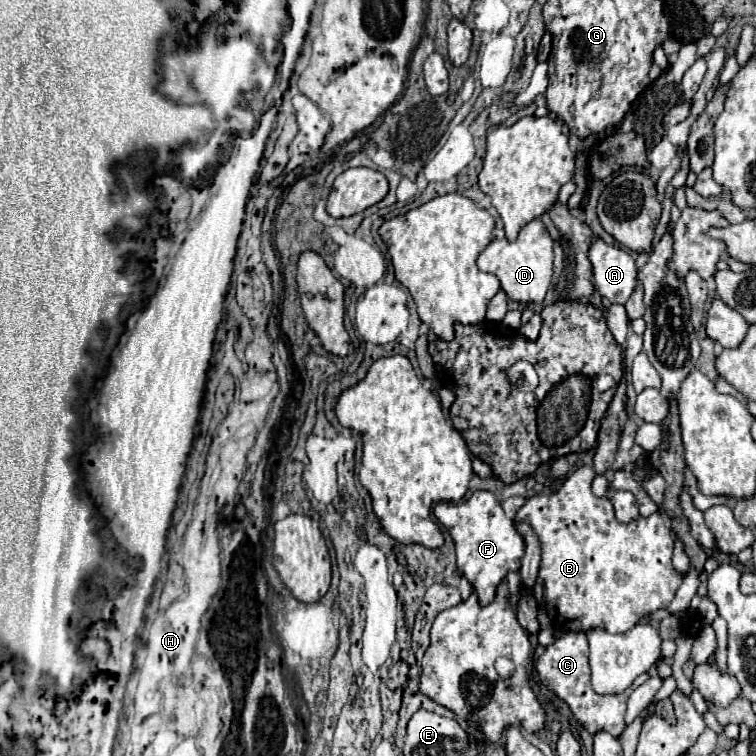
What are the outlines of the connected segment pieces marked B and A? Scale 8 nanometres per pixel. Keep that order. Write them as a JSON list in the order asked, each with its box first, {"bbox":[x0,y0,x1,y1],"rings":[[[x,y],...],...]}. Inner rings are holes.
[{"bbox":[514,467,682,633],"rings":[[[576,467],[556,485],[550,495],[528,497],[524,507],[516,513],[514,523],[528,523],[540,539],[542,559],[538,577],[544,581],[544,607],[552,625],[560,631],[588,631],[602,627],[624,633],[646,613],[666,607],[674,599],[678,585],[682,583],[682,575],[672,569],[670,557],[674,537],[668,519],[660,513],[652,513],[650,517],[638,517],[628,525],[618,523],[610,499],[592,495],[590,485],[594,477],[596,473],[592,467]]]},{"bbox":[588,239,636,303],"rings":[[[596,239],[590,245],[588,259],[592,263],[594,287],[612,303],[626,303],[636,287],[636,265],[632,253],[622,247]]]}]

